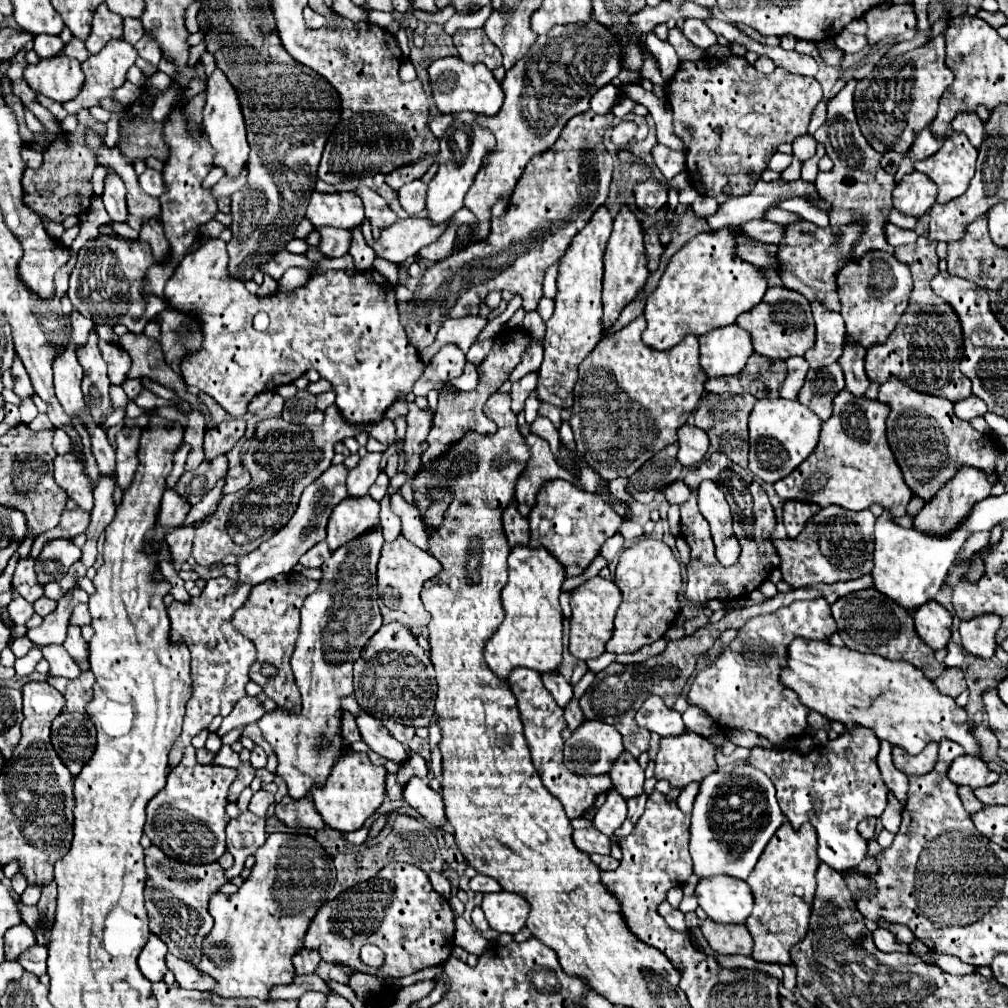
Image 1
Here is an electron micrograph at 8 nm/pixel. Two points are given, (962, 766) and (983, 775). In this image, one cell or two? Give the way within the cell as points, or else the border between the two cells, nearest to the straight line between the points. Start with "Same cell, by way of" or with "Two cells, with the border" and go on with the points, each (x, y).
Same cell, by way of (972, 768)

